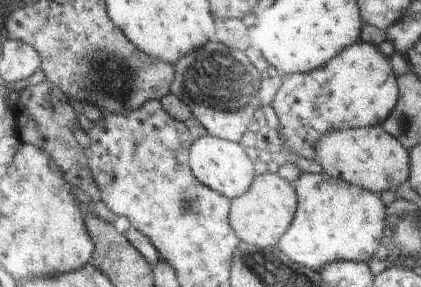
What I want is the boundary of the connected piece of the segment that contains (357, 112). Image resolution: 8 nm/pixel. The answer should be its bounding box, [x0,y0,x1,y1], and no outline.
[272,41,402,160]

